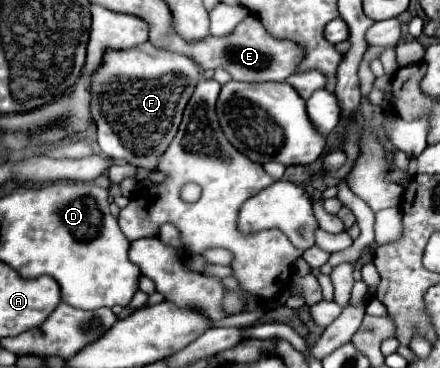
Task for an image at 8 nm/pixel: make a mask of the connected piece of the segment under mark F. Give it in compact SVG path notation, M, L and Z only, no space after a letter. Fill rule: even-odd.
M150 43L136 45L128 51L106 51L102 67L90 79L92 117L98 127L102 153L110 159L124 159L136 167L154 171L158 157L162 157L174 139L184 107L200 79L200 69L192 59L158 49ZM130 79L138 79L140 85L112 87L112 83Z

